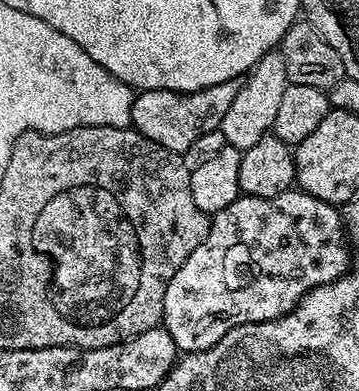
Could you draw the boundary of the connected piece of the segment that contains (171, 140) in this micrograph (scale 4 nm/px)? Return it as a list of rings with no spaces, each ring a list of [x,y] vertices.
[[[233,81],[222,82],[188,94],[172,90],[140,90],[135,95],[131,109],[131,126],[141,136],[153,140],[153,144],[161,144],[161,148],[187,152],[198,138],[211,133],[214,135],[218,131],[221,120],[225,120],[225,112],[229,112],[237,96],[239,87],[240,83]]]

